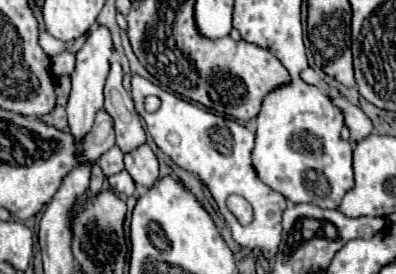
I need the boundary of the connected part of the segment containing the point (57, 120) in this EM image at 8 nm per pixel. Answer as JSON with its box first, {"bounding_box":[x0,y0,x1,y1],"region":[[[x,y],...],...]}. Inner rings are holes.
{"bounding_box":[42,105,68,129],"region":[[[56,105],[54,113],[48,113],[46,117],[42,117],[42,121],[50,123],[50,125],[54,125],[54,127],[58,127],[58,129],[66,129],[66,127],[68,127],[68,121],[66,121],[66,109],[60,107],[60,105]]]}

